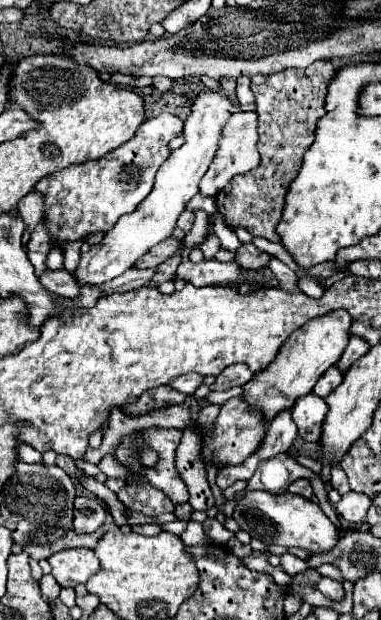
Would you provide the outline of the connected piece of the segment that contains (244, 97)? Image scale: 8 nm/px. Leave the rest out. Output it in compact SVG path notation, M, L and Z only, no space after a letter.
M241 76L237 78L237 98L239 98L239 104L245 106L245 104L253 104L253 94L249 90L249 78L247 76Z

